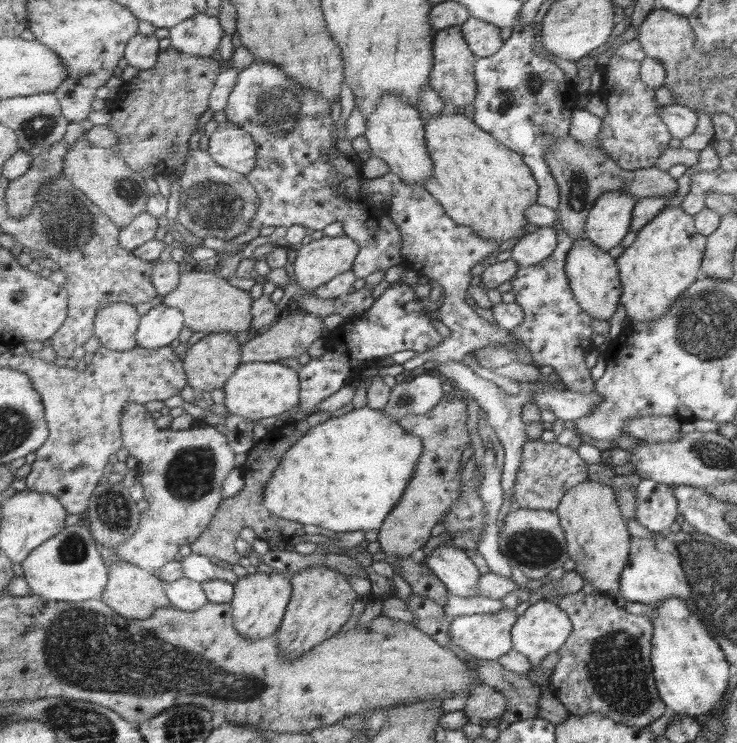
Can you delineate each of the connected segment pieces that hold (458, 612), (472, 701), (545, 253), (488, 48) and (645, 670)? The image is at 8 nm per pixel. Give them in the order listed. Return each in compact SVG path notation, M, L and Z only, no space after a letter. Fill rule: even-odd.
M451 591L448 593L449 602L444 609L453 620L459 616L469 616L471 614L493 614L499 612L505 606L501 599L497 600L481 595L462 597Z
M479 684L470 691L462 711L472 720L495 722L506 712L508 698L491 685Z
M537 227L534 232L517 239L511 258L518 262L518 268L529 266L547 258L554 251L556 244L554 228Z
M470 17L462 24L462 31L469 48L480 58L497 54L504 45L501 27Z
M581 591L563 596L542 594L545 601L553 602L565 611L572 621L572 632L559 650L559 661L549 671L551 677L548 688L553 696L563 704L571 715L599 713L610 721L625 726L644 727L656 718L667 713L667 707L661 702L655 689L650 663L652 624L641 614L626 613L618 607L612 598L592 592L584 595Z

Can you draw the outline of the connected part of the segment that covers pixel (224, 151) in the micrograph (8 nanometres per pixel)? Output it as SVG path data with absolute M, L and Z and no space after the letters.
M227 122L212 132L207 150L221 166L248 175L257 166L257 147L249 131Z

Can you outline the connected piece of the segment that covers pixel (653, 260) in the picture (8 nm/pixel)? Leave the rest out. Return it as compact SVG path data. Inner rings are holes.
M666 205L653 220L646 222L634 241L615 259L621 284L618 302L623 305L626 316L631 321L652 321L692 282L703 278L700 266L705 243L706 236L695 230L693 218L679 207Z

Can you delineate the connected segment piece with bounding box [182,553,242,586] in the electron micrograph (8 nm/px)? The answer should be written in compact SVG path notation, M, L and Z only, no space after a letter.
M191 553L185 557L182 563L184 576L197 582L225 579L235 586L242 575L236 566L219 563L196 553Z

